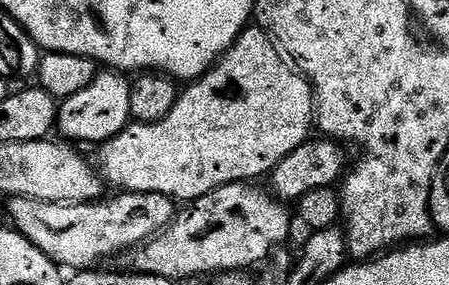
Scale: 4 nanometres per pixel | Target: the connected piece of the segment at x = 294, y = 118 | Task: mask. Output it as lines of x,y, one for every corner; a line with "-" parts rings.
245,27
224,56
186,88
167,118
154,124
130,123
118,136
100,145
95,164
106,185
114,184
121,192
158,192
177,202
197,200
225,184
268,177
291,150
310,139
315,124
313,85
291,67
281,49
259,27

